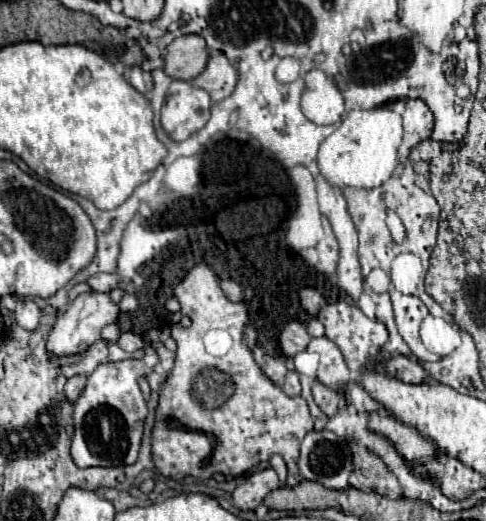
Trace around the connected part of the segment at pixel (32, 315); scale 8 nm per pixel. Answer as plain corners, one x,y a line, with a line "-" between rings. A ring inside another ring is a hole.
18,300
16,302
16,322
18,326
22,326
24,330
34,330
40,322
40,308
32,302
32,300

